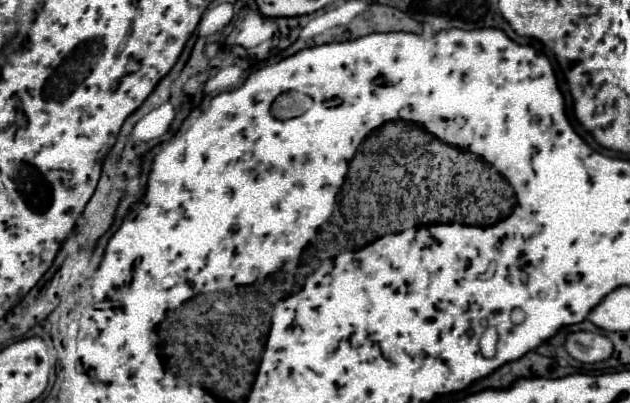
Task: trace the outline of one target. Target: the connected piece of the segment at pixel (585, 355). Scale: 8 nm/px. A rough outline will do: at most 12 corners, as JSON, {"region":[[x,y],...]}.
{"region":[[571,332],[567,352],[579,362],[601,362],[613,352],[607,336]]}

